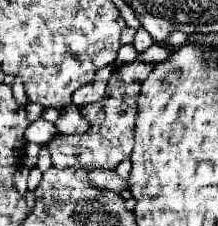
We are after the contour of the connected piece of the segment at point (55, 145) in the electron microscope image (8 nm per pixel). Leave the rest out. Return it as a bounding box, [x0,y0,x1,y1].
[48,59,152,169]

